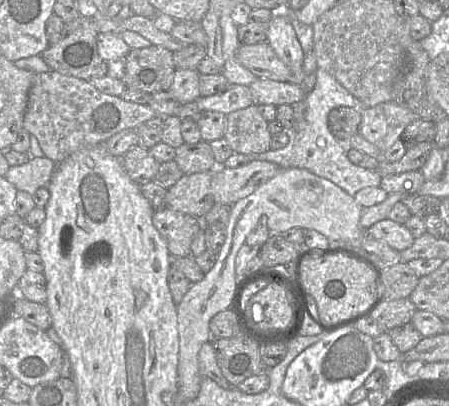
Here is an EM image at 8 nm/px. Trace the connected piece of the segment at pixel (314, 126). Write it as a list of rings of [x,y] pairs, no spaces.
[[[317,68],[316,73],[314,74],[314,85],[313,87],[307,89],[307,95],[304,101],[306,104],[306,116],[302,122],[298,122],[295,125],[293,130],[288,131],[290,132],[290,142],[286,147],[281,149],[270,149],[258,155],[247,156],[251,157],[251,160],[263,160],[275,163],[280,167],[280,169],[306,169],[319,177],[331,181],[352,197],[354,197],[356,193],[363,188],[379,187],[383,177],[378,173],[378,171],[365,169],[353,164],[348,159],[348,156],[346,155],[343,147],[338,143],[338,140],[334,137],[328,128],[328,115],[331,110],[337,107],[351,107],[353,109],[359,109],[360,111],[362,109],[371,107],[363,107],[361,103],[352,94],[350,94],[333,76],[321,68]]]

